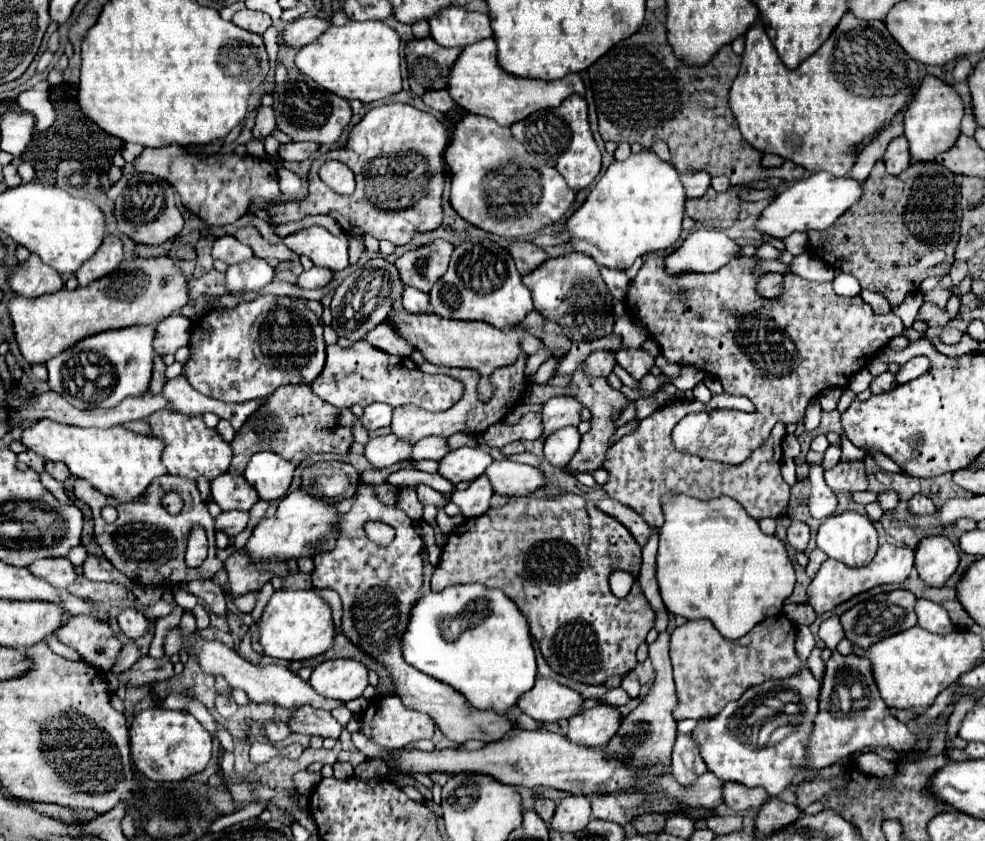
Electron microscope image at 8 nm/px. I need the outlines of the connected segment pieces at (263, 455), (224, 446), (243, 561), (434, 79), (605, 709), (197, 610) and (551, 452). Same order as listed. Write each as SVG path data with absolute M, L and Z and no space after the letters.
M257 452L251 456L243 476L257 490L261 500L279 500L285 496L293 480L295 464L271 452Z
M165 408L151 414L147 422L151 424L155 438L159 438L165 444L163 460L169 474L177 474L185 478L205 476L213 480L227 472L229 462L231 462L231 448L227 442L221 440L221 436L215 430L205 428L201 416L175 416L175 412L167 412Z
M235 550L225 560L225 572L227 572L227 590L225 594L229 598L239 598L247 592L261 590L265 582L271 580L271 568L263 568L263 564L251 564L247 560L247 554L241 550Z
M411 40L405 48L409 66L409 86L417 96L431 90L447 90L447 80L453 64L463 48L443 48L435 40Z
M599 704L595 708L587 708L569 720L567 738L579 746L605 748L607 740L617 732L619 720L621 714L613 706Z
M197 604L197 606L193 608L193 614L195 614L195 618L197 618L197 630L203 630L203 628L209 626L209 612L207 612L205 606Z
M575 426L571 428L561 428L559 432L551 434L551 438L545 440L545 460L551 462L557 468L565 468L569 460L575 456L579 450L579 432Z

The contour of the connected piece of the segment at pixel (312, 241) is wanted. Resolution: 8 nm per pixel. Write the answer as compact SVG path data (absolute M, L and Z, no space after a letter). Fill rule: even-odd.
M311 226L301 232L289 234L283 238L283 242L295 254L307 256L315 266L331 268L333 272L345 270L349 266L347 238L333 236L321 226Z

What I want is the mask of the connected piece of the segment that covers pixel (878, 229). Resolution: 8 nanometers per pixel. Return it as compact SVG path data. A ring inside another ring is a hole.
M879 160L865 180L861 200L825 232L807 232L809 250L829 266L857 276L863 288L885 294L895 308L907 294L915 292L925 278L949 274L961 236L963 210L959 190L959 178L937 162L913 164L899 176L891 176L883 160ZM887 198L901 198L907 222L903 216L895 220L895 212L891 212L895 206L891 206Z

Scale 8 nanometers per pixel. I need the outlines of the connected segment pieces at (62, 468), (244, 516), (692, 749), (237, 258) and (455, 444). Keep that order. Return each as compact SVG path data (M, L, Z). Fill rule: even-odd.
M47 462L45 464L45 470L57 480L57 482L65 482L71 474L69 474L69 470L67 470L67 466L63 464L63 462Z
M231 510L231 512L221 512L215 518L215 528L231 538L231 536L237 536L239 532L243 532L247 528L247 522L249 522L249 514L247 512Z
M679 734L673 746L673 776L679 784L691 784L699 774L707 772L707 766L699 754L699 744L691 734Z
M221 236L215 240L213 250L211 250L215 260L223 260L225 264L235 264L235 262L243 262L249 260L253 256L251 248L247 248L245 244L241 244L239 240L235 240L233 236Z
M453 434L447 438L447 444L449 444L449 450L455 450L455 448L461 448L461 446L475 446L477 440L469 434Z

